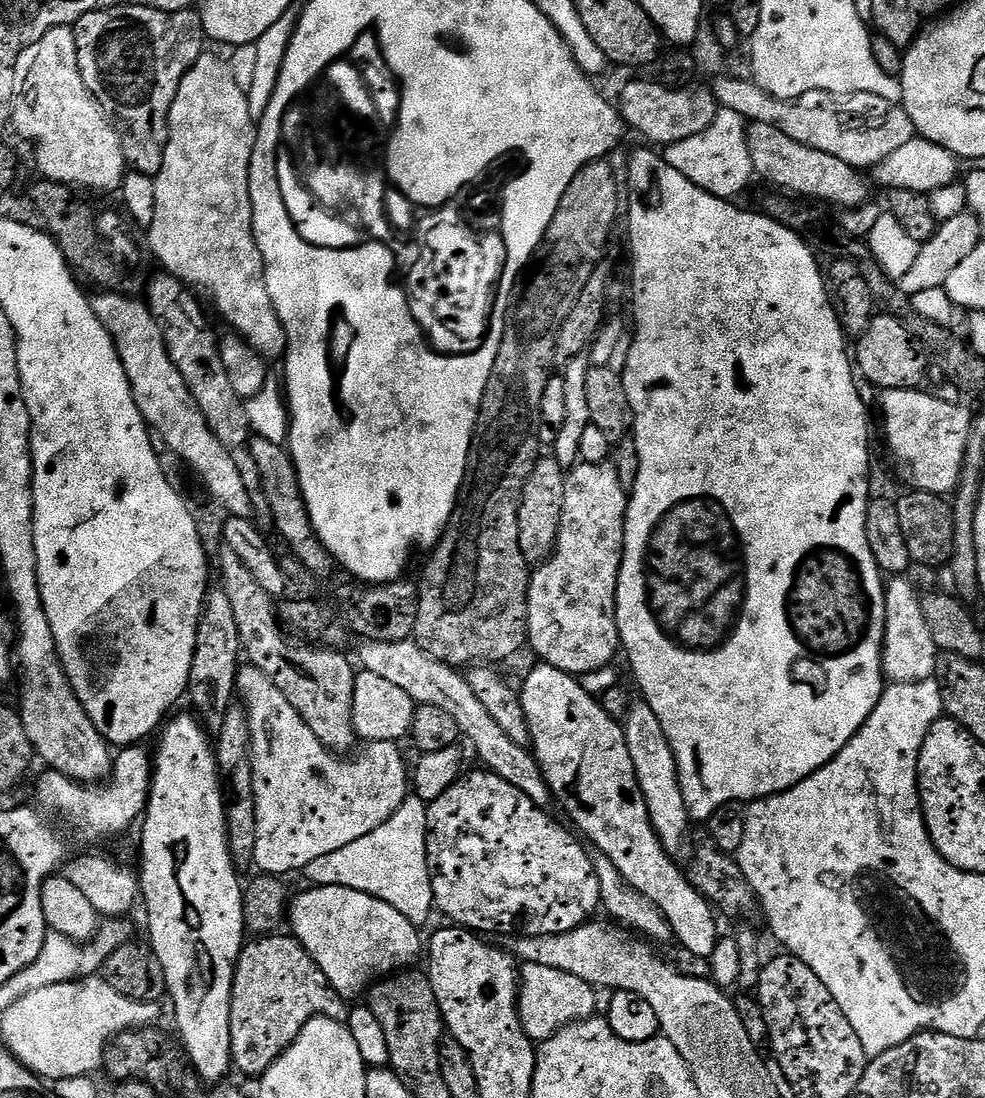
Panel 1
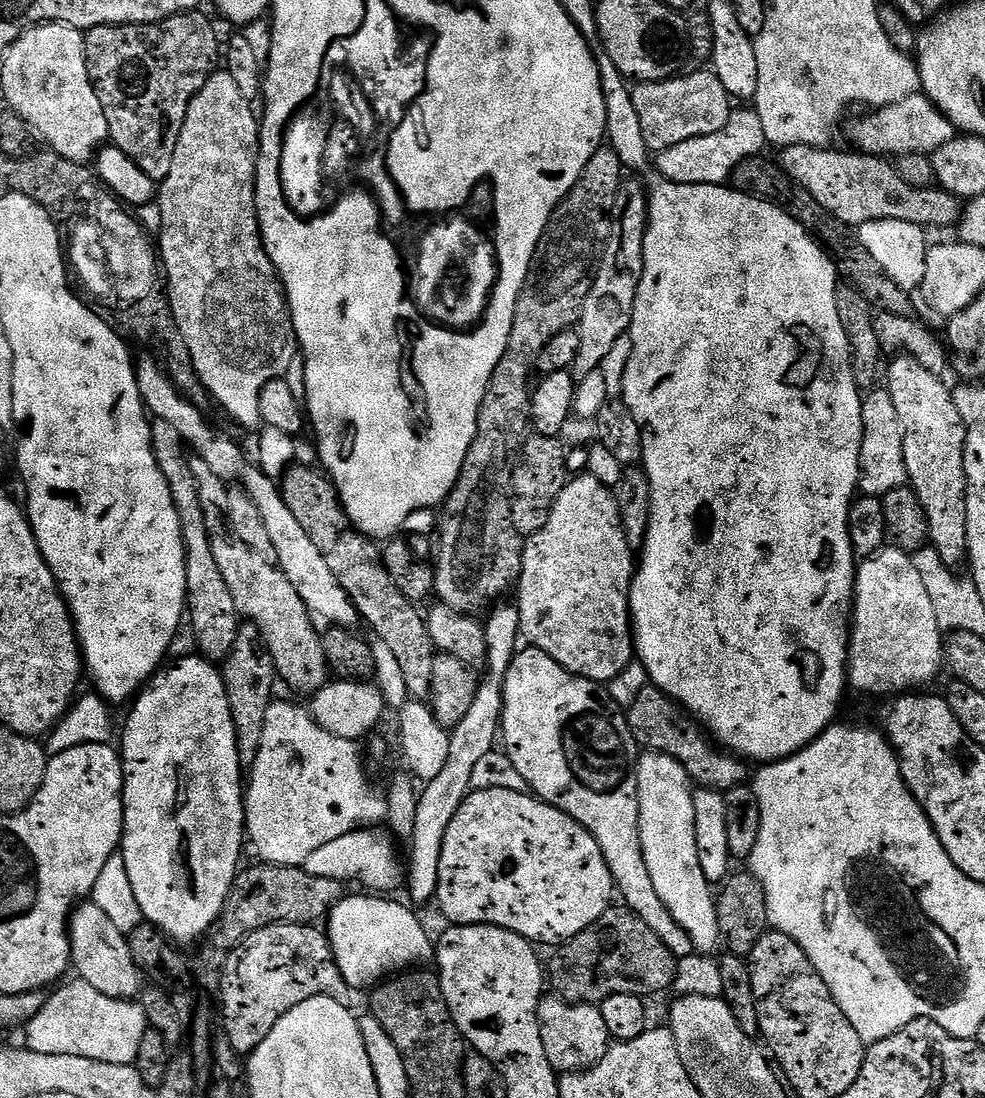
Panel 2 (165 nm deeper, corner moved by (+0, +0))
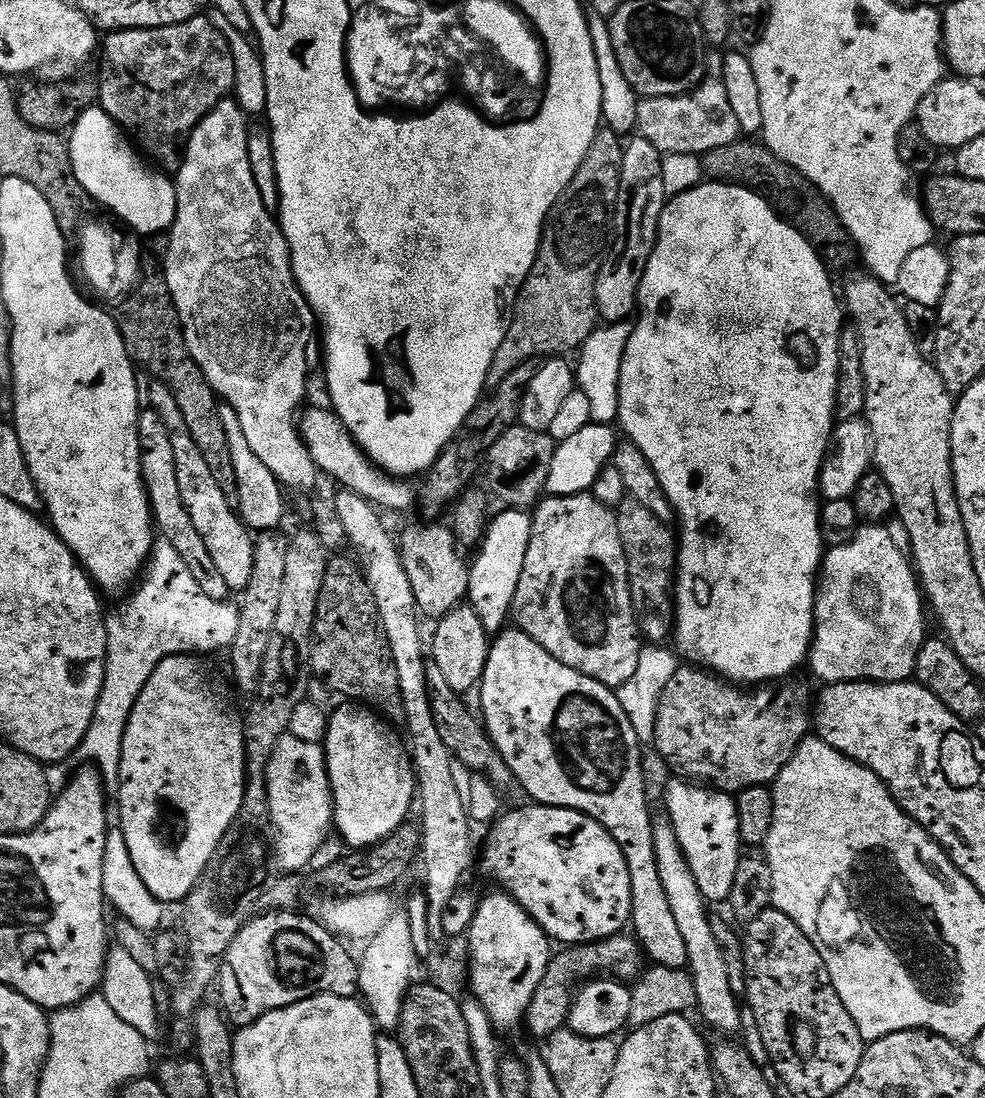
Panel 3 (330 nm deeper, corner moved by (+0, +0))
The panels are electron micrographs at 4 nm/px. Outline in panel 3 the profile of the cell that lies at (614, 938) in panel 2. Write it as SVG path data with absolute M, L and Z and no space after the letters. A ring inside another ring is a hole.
M625 933L612 935L593 944L573 945L561 949L553 955L542 981L534 990L534 997L531 998L525 1016L525 1027L529 1028L534 1037L546 1040L550 1034L567 1025L575 990L582 983L600 975L611 976L622 982L634 982L643 975L645 968L643 948L635 937Z

